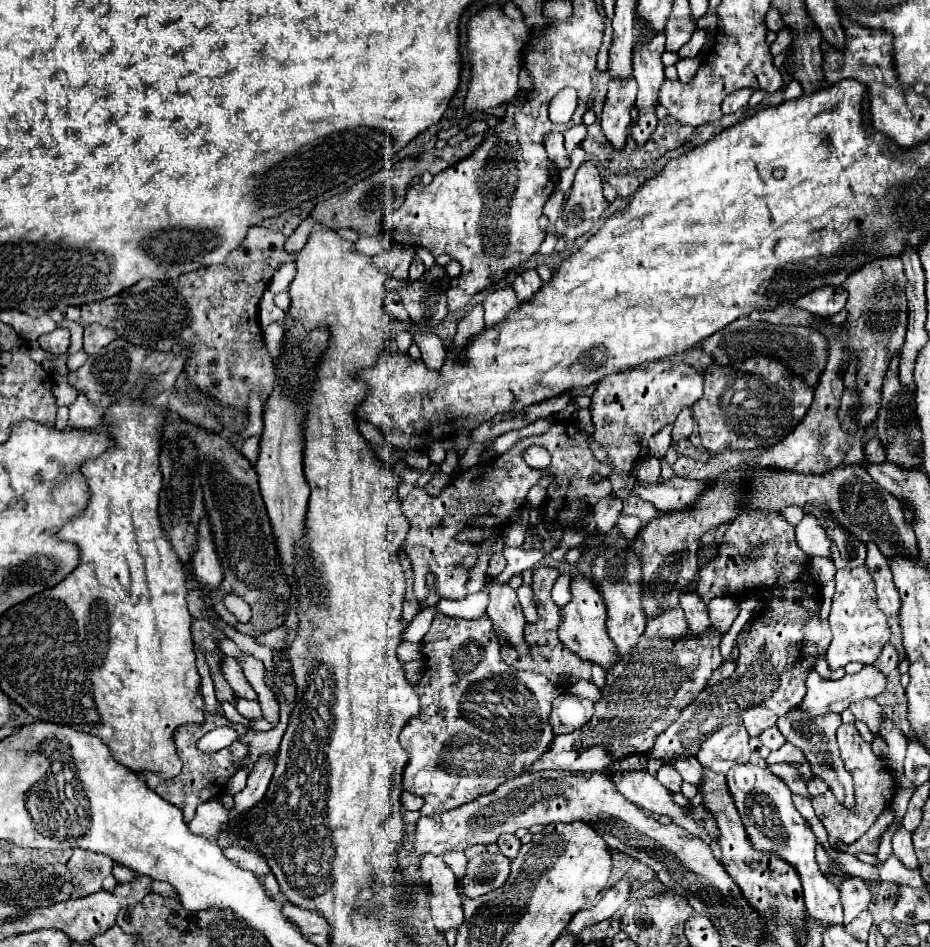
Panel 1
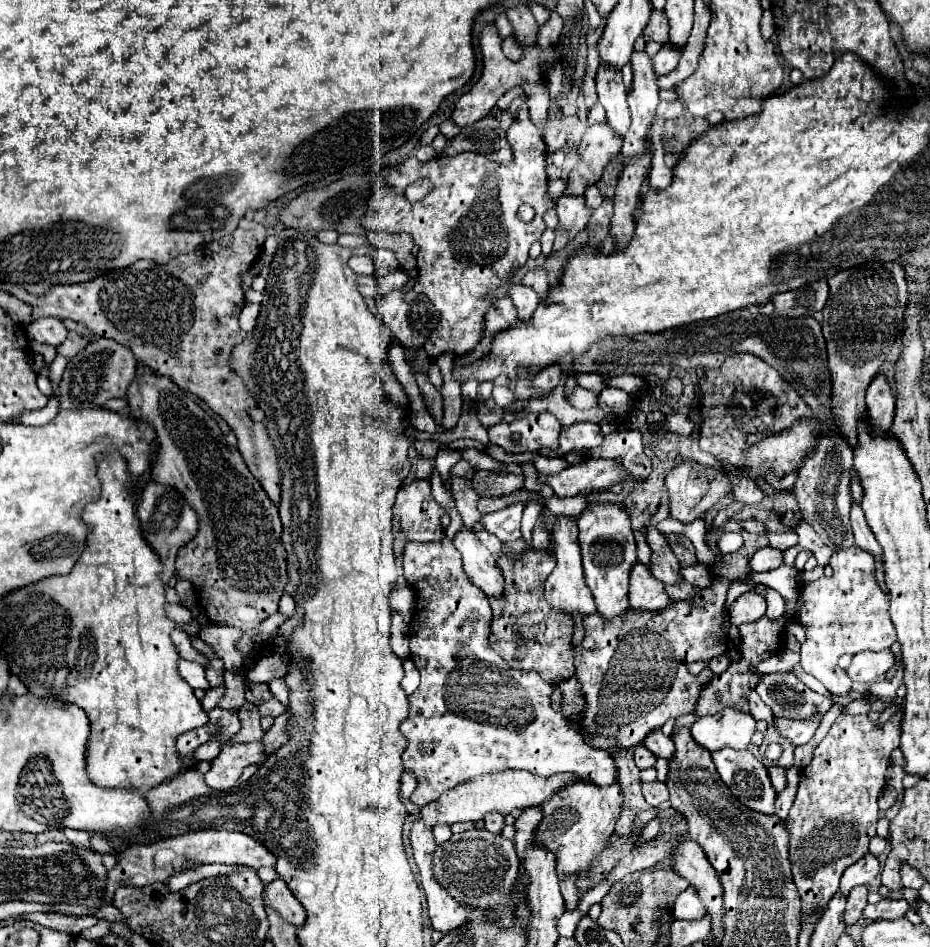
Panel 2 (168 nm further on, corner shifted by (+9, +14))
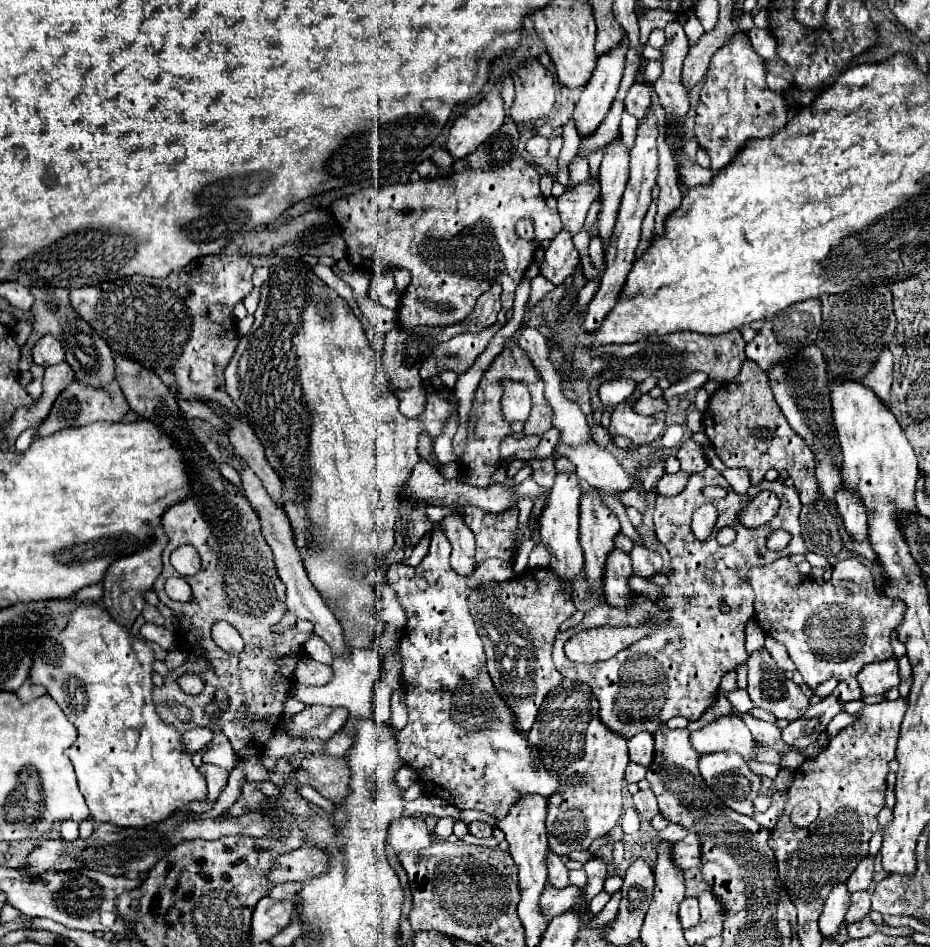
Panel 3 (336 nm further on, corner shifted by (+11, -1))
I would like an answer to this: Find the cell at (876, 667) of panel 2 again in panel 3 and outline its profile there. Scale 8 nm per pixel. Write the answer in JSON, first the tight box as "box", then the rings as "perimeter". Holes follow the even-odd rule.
{"box":[856,657,900,695],"perimeter":[[[894,657],[886,661],[870,663],[858,673],[856,679],[860,683],[862,695],[884,695],[886,691],[890,691],[892,687],[898,687],[900,683],[898,663]]]}

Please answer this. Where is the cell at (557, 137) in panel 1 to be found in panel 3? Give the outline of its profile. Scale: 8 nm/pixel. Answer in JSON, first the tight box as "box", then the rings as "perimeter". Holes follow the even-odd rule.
{"box":[446,87,504,159],"perimeter":[[[498,87],[484,97],[482,103],[470,107],[464,115],[460,115],[448,135],[446,149],[452,157],[462,159],[476,151],[480,143],[484,143],[500,125],[504,123],[504,101]]]}

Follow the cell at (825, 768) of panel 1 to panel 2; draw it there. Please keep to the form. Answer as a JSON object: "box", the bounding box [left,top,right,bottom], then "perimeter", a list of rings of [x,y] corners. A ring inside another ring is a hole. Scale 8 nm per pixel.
{"box":[754,672,832,720],"perimeter":[[[792,672],[764,674],[754,690],[772,708],[774,716],[802,720],[810,718],[812,714],[826,714],[832,706],[828,696],[810,690]]]}

